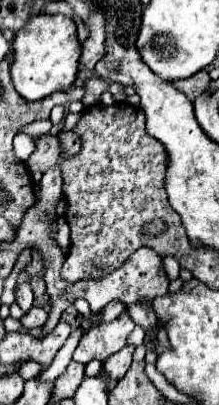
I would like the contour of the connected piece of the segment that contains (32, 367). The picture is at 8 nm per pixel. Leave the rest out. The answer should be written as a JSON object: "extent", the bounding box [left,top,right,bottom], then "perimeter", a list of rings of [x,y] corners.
{"extent":[17,362,45,381],"perimeter":[[[26,362],[21,366],[17,373],[27,381],[40,374],[44,369],[45,367],[36,362]]]}

